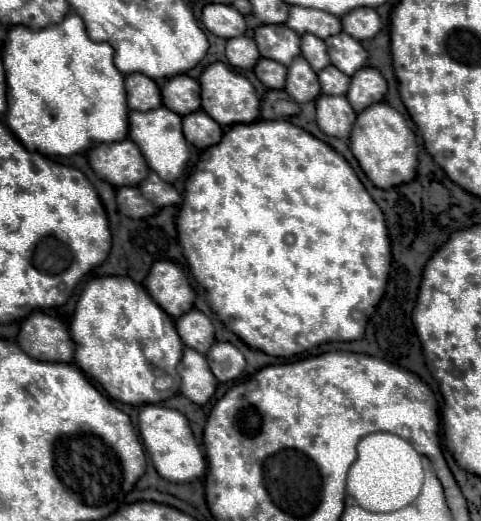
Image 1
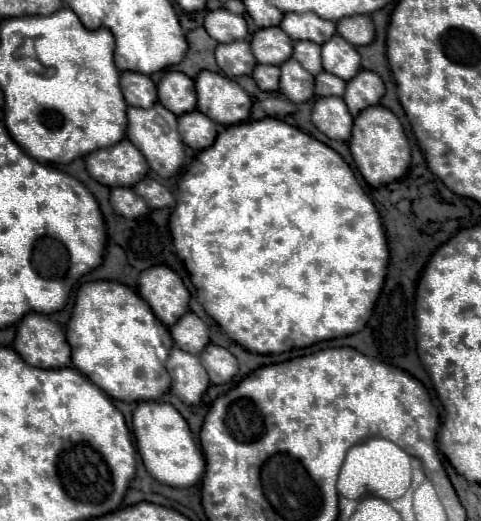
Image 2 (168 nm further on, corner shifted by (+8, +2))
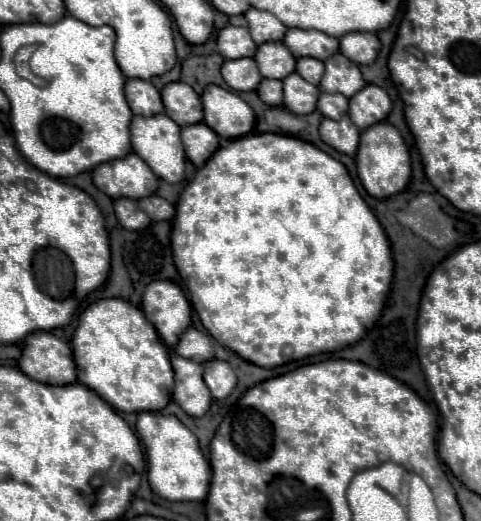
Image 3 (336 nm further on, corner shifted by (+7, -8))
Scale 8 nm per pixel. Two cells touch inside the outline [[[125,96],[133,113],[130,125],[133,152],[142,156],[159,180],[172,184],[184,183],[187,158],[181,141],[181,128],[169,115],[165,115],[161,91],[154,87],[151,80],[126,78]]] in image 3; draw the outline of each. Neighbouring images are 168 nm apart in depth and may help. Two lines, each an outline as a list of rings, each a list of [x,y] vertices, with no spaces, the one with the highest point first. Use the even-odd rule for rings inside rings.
[[[126,78],[125,96],[133,116],[152,116],[164,112],[161,91],[151,80]]]
[[[164,112],[152,116],[133,116],[130,125],[130,140],[133,152],[142,156],[159,180],[172,184],[184,183],[187,158],[181,141],[181,128]]]

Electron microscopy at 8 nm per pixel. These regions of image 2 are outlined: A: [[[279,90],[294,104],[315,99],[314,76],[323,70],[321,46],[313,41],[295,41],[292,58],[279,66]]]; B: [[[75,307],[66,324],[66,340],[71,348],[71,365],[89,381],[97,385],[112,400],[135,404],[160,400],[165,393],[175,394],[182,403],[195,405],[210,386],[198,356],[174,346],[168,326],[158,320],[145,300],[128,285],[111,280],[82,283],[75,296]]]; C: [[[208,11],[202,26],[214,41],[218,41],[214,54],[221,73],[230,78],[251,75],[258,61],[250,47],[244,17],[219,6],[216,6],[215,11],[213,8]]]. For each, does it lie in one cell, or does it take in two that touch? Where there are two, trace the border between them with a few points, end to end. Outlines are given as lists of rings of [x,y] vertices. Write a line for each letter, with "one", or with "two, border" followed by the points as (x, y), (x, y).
A: two, border (292, 58), (303, 67), (313, 76)
B: two, border (173, 345), (168, 352), (165, 362), (165, 367), (171, 379), (170, 391)
C: two, border (248, 39), (230, 40), (218, 44)

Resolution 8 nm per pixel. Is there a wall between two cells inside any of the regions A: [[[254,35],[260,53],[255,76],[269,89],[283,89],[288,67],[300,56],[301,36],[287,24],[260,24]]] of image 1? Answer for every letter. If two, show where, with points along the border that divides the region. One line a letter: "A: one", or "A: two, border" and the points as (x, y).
A: two, border (260, 58), (276, 60), (287, 68)

